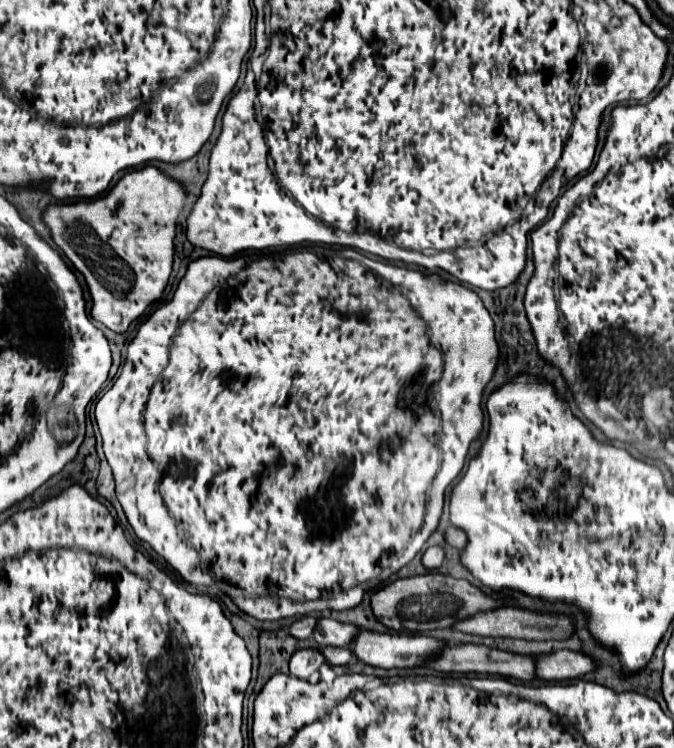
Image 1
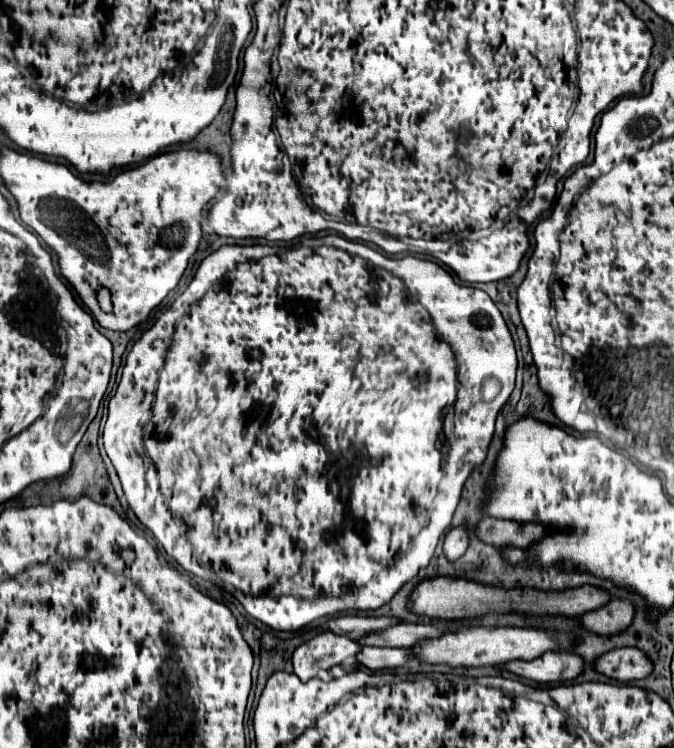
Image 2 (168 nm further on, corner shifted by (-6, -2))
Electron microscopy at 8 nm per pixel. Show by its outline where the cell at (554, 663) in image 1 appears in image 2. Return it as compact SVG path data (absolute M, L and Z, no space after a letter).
M623 647L603 653L595 659L595 671L617 681L643 679L651 673L651 663L647 655L635 647Z

